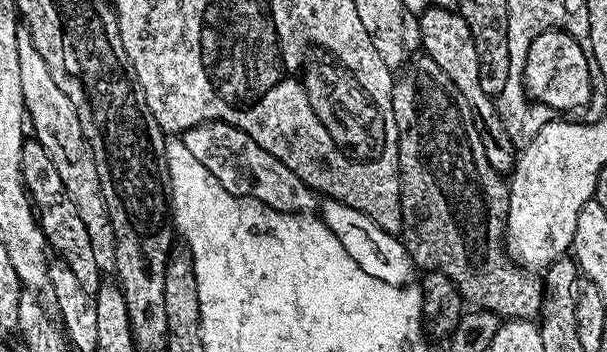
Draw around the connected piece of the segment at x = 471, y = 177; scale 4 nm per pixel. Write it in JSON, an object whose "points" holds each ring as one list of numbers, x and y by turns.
{"points":[[415,55,407,61,405,68,394,78,391,86,393,99,393,119,397,123,399,136,399,182,401,183,401,211,403,212,403,228,405,230,405,244,411,252,412,261,420,270,445,275,461,291,464,302,479,311,486,311,498,315,503,319,535,319,545,308,543,286,538,276,532,275,526,268,512,263,505,252,505,234,507,225,508,182,497,170,489,167,489,159,485,159,485,147,481,147,481,135,473,123,473,115,469,111,469,103,461,91,449,79,437,63,426,55]]}

